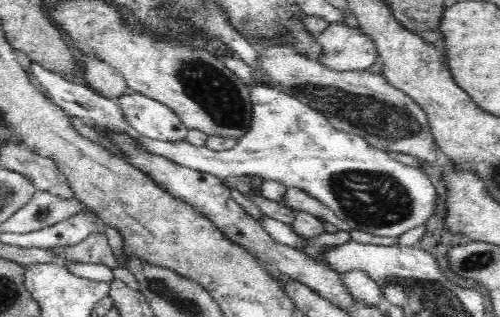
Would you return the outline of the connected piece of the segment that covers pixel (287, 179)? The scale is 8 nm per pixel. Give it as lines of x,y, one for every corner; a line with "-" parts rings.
259,82
249,88
253,118
249,130
237,141
237,146
229,150
215,151
205,145
195,146
185,139
175,142
150,139
139,134
139,131
132,132
132,138
145,152
164,156
183,167
207,172
220,179
229,176
261,176
264,180
275,180
286,187
298,188
320,200
347,222
351,230
371,232
375,236
399,236
416,226
425,225
426,220
433,215
437,206
437,192
423,170
406,166
389,157
387,151
369,144
361,135
337,130
320,112
293,96

